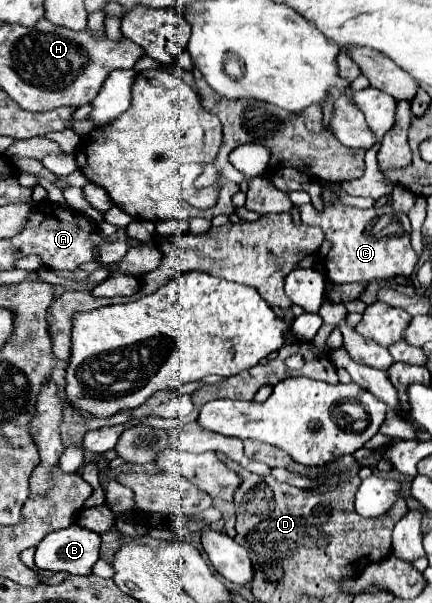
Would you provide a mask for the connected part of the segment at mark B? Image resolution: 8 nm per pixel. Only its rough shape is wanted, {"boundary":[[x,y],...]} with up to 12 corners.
{"boundary":[[77,523],[49,533],[35,563],[89,575],[101,535]]}

